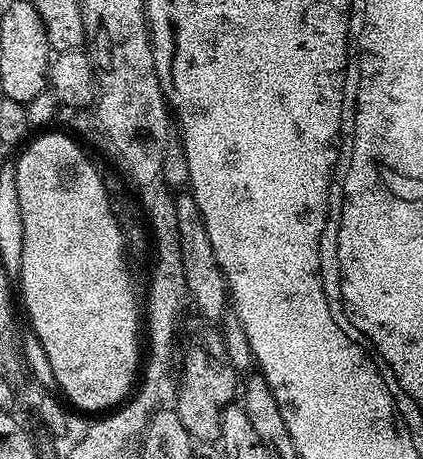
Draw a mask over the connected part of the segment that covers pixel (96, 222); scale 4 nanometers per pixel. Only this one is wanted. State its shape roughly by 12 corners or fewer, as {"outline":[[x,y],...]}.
{"outline":[[67,132],[16,161],[18,289],[59,392],[142,361],[124,234]]}

